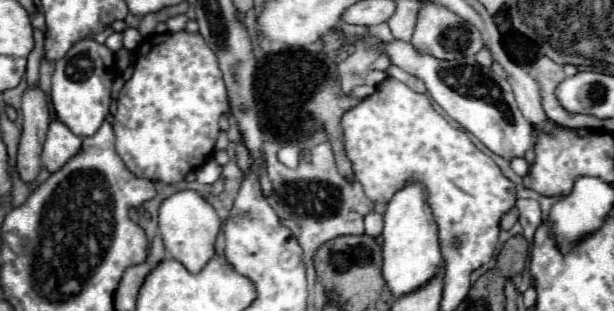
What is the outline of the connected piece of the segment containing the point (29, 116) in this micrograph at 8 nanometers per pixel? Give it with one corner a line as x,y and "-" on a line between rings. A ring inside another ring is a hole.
27,89
23,95
23,135
17,155
17,171
25,183
33,183
41,171
43,139
49,127
49,109
41,89

